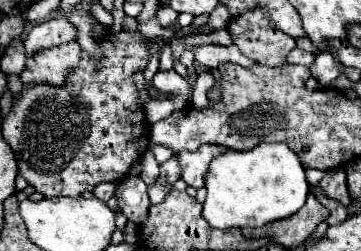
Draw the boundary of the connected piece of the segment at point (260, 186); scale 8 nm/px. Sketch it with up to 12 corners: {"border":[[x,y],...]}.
{"border":[[285,143],[213,159],[203,217],[263,227],[291,217],[309,183]]}

